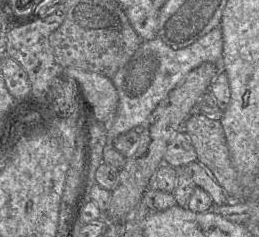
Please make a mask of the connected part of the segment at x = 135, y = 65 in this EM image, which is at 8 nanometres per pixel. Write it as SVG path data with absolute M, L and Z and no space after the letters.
M221 26L199 38L183 49L173 49L159 37L142 41L131 59L111 79L118 92L118 106L115 116L105 123L108 142L117 136L141 125L145 125L158 104L173 90L185 76L205 62L213 63L217 74L224 72L223 36Z

